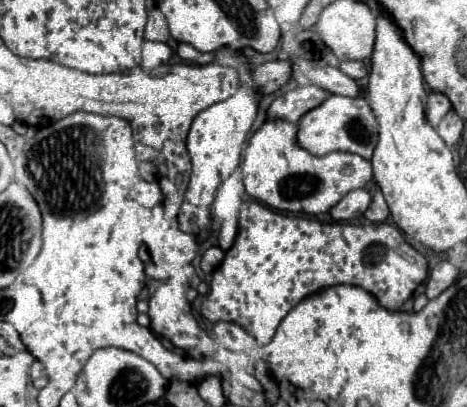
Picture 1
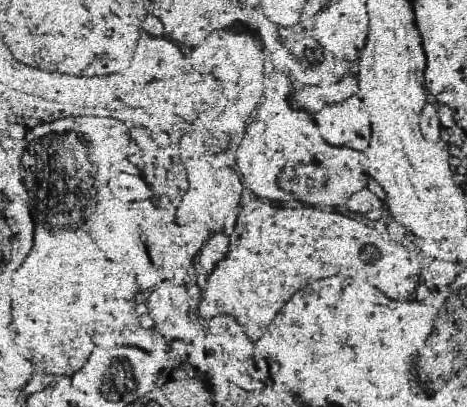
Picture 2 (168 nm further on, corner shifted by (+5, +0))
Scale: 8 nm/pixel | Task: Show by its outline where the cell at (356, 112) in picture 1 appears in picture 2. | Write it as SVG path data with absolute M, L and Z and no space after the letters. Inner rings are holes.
M350 98L338 106L328 106L316 114L314 120L320 136L328 144L354 152L364 152L368 148L370 122L358 98Z

